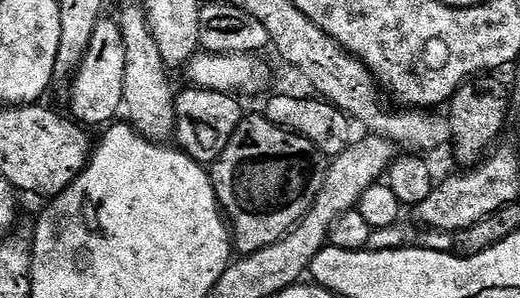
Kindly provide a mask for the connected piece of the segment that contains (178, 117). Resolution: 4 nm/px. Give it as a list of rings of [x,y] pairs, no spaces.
[[[187,86],[185,90],[179,90],[174,97],[174,139],[188,157],[203,165],[213,165],[224,153],[228,141],[232,141],[232,133],[236,133],[236,125],[240,125],[244,110],[233,95],[203,87]]]

